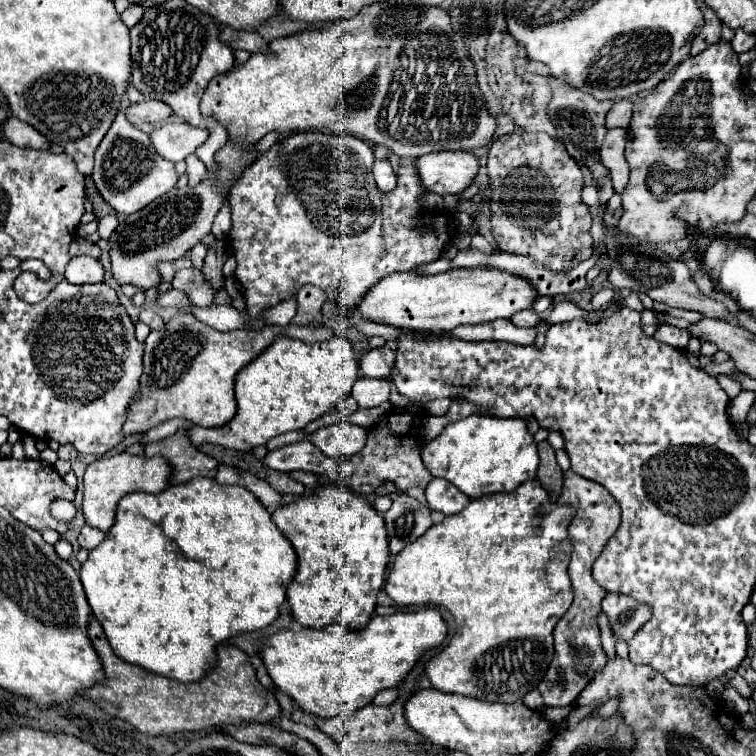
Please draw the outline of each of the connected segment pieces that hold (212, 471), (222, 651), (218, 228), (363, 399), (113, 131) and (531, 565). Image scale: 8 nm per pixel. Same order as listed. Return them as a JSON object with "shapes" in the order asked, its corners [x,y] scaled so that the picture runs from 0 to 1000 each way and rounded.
{"shapes":[[[[234,569],[229,577],[216,579],[210,585],[192,587],[192,603],[218,603],[221,611],[229,616],[226,640],[247,638],[258,630],[284,632],[290,611],[269,598],[263,598],[250,577],[247,569]]],[[[123,815],[118,825],[118,844],[128,865],[134,865],[142,899],[115,913],[112,923],[131,931],[136,939],[142,939],[142,944],[176,958],[189,971],[216,974],[231,968],[263,968],[292,960],[319,960],[321,955],[356,958],[372,947],[372,934],[366,931],[361,915],[343,905],[329,868],[311,854],[290,854],[287,881],[266,902],[242,905],[160,873],[149,857],[144,862],[144,849],[136,831]]],[[[303,254],[298,257],[298,267],[295,267],[295,272],[292,272],[292,278],[282,294],[282,312],[290,317],[298,317],[298,312],[303,310],[303,267],[300,267],[300,259],[303,259]]],[[[475,500],[467,511],[464,524],[475,534],[475,540],[496,540],[515,529],[515,505],[493,503],[493,500]]],[[[160,143],[155,159],[149,161],[144,175],[139,177],[139,185],[131,190],[126,201],[123,238],[142,270],[147,270],[157,283],[176,283],[192,275],[205,262],[210,262],[213,257],[224,254],[234,243],[237,230],[231,228],[229,214],[208,204],[197,177],[171,164],[163,148],[165,143]]],[[[700,635],[673,653],[644,653],[623,661],[615,675],[589,683],[583,693],[570,696],[554,714],[525,733],[509,767],[509,783],[528,802],[575,799],[591,804],[602,817],[597,849],[562,881],[573,910],[671,931],[710,910],[731,870],[731,831],[758,796],[750,759],[758,728],[750,698],[758,683],[758,669],[737,668],[710,635]]]]}

